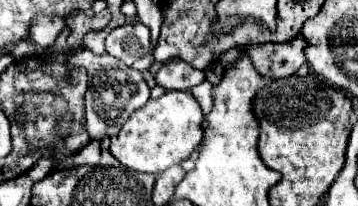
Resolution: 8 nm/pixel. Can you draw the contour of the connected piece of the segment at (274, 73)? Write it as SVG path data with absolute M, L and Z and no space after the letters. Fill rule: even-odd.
M294 37L286 43L264 43L252 45L248 51L260 75L266 79L284 79L294 75L306 63L306 39Z

